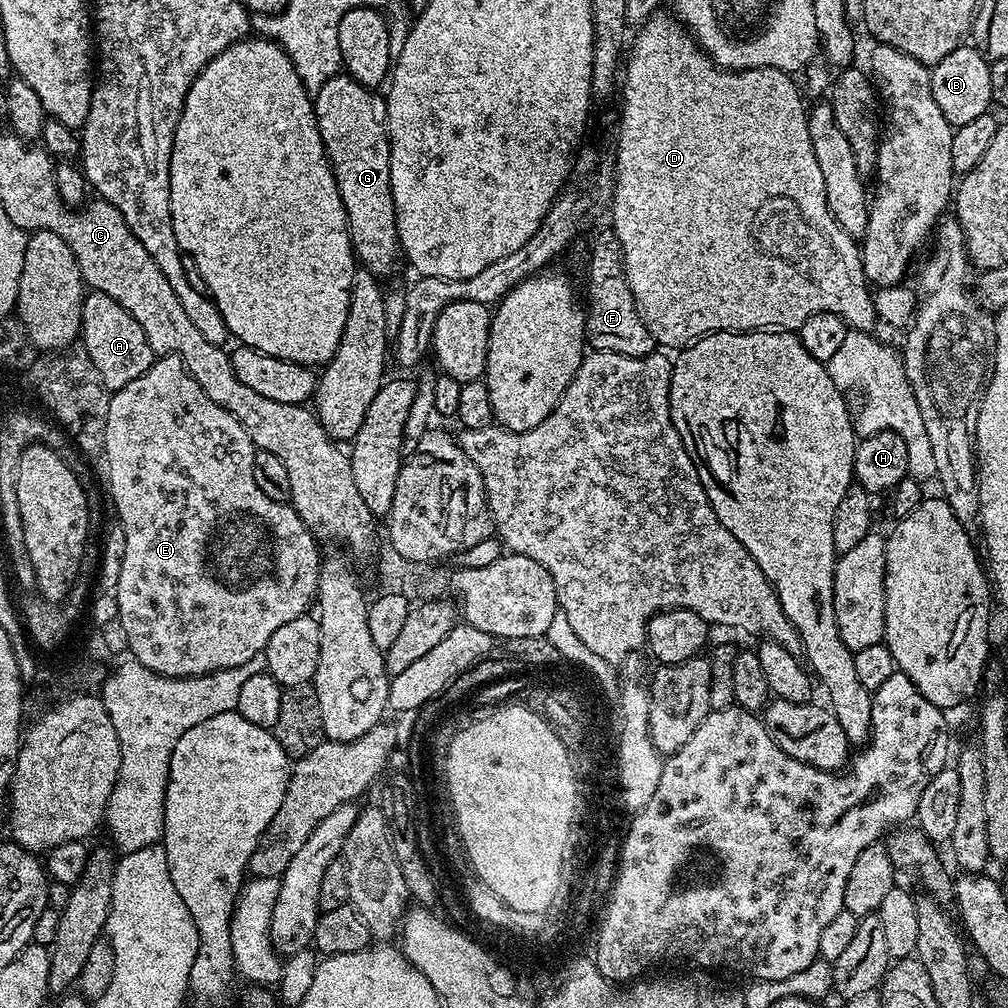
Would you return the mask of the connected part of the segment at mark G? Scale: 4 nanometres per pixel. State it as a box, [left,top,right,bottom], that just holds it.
[314,74,402,278]

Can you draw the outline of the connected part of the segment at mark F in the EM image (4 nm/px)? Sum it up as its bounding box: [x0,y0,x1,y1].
[586,226,657,356]

